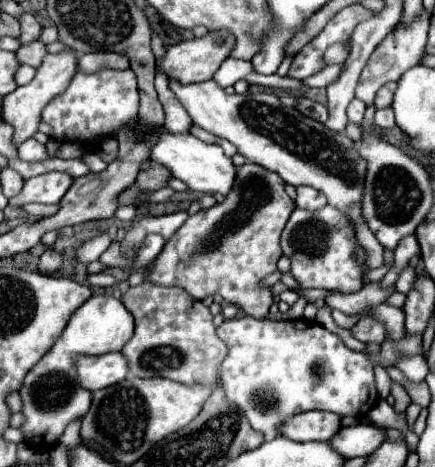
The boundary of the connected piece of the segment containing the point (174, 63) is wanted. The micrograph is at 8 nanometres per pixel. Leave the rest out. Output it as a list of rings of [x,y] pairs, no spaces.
[[[226,31],[208,33],[202,39],[182,41],[166,47],[158,69],[182,85],[206,81],[230,55],[230,45],[234,45],[234,37],[230,37]]]

